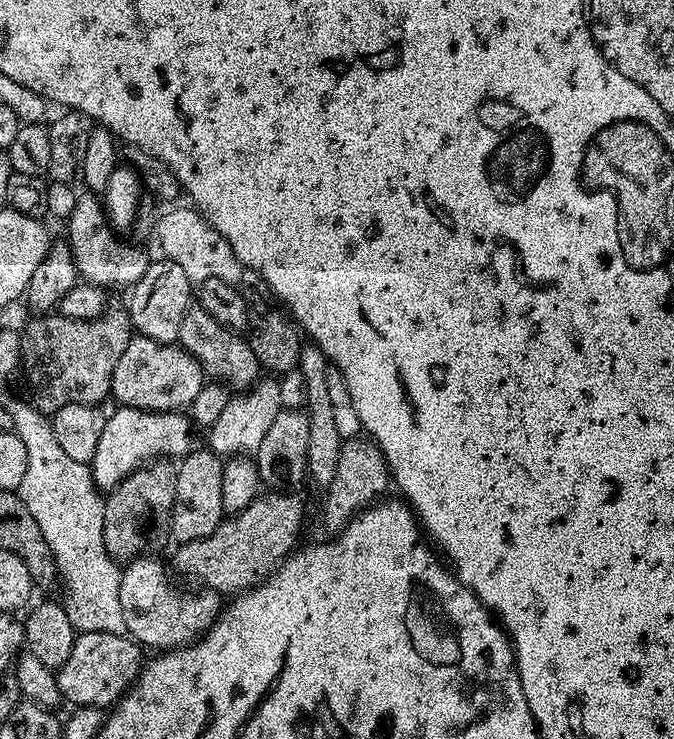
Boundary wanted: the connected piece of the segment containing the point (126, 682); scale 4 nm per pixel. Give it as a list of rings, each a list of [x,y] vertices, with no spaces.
[[[81,632],[70,650],[70,658],[61,668],[55,669],[61,697],[72,706],[108,710],[136,682],[142,667],[141,645],[131,636],[110,633]]]

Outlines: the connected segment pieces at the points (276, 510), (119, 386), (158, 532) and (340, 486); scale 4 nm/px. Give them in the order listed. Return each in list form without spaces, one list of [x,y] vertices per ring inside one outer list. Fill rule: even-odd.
[[[292,490],[261,494],[254,502],[250,502],[250,506],[246,506],[246,510],[221,520],[214,534],[206,534],[206,538],[180,544],[176,552],[177,566],[192,576],[204,576],[208,583],[205,585],[217,594],[239,594],[245,588],[255,588],[256,585],[263,584],[275,572],[277,563],[297,547],[296,539],[304,528],[304,500],[296,495],[300,494]]]
[[[139,334],[122,350],[114,368],[111,399],[125,408],[141,408],[147,412],[178,412],[191,409],[198,390],[206,383],[203,368],[179,343],[159,344]]]
[[[157,458],[142,468],[131,472],[118,487],[107,493],[104,502],[104,541],[108,553],[117,562],[129,562],[151,553],[165,539],[169,539],[172,531],[172,507],[176,501],[178,490],[178,467],[171,459]]]
[[[348,438],[341,443],[338,454],[338,470],[334,474],[334,482],[323,493],[324,524],[329,533],[339,534],[366,508],[371,508],[385,495],[389,484],[390,473],[388,463],[382,450],[371,438]]]

